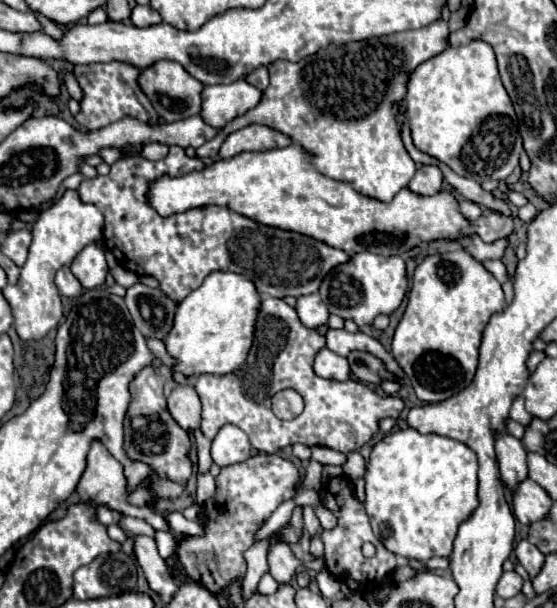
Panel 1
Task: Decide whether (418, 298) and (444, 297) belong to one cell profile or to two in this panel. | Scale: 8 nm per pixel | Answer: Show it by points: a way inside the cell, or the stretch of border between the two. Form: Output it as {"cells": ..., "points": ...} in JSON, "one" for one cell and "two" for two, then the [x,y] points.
{"cells":"one","points":[[431,292]]}

